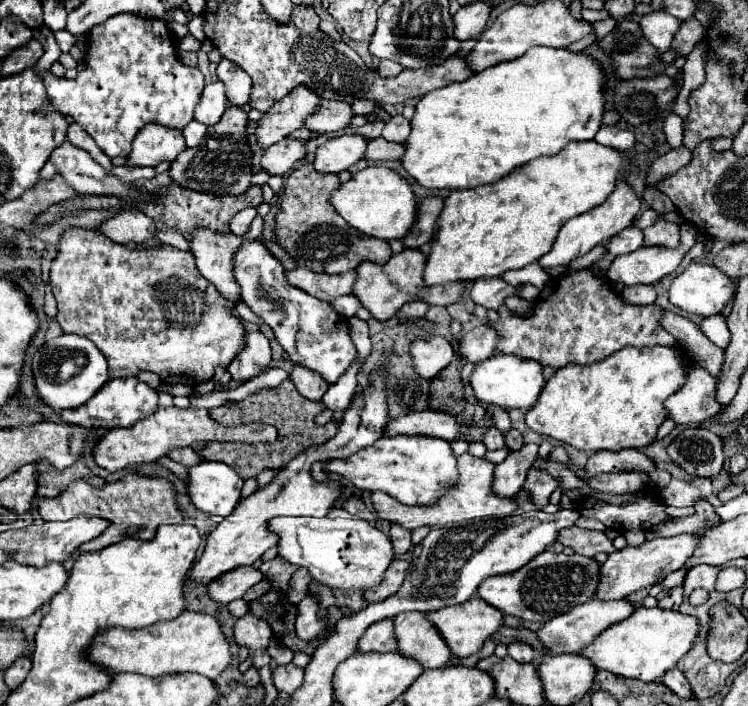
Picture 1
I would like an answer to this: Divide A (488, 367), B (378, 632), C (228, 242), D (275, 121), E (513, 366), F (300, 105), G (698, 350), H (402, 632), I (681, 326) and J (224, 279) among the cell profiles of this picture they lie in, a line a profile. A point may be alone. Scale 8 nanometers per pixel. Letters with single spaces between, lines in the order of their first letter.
A E
B
C J
D F
G I
H

